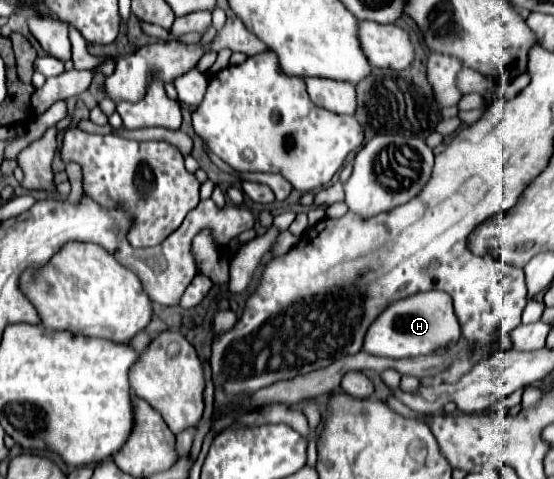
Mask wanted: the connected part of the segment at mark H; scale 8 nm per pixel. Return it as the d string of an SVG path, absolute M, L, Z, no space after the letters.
M426 291L390 303L390 307L386 307L386 311L382 311L382 315L378 315L378 319L374 319L374 323L368 327L362 349L376 357L406 359L440 353L452 343L456 343L458 337L460 325L450 295L446 295L444 291Z

